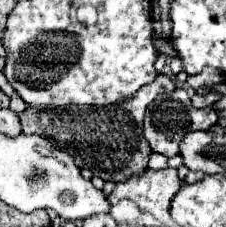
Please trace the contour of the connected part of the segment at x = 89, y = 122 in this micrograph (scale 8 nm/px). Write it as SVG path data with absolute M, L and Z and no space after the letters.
M158 74L154 82L148 86L142 86L130 100L112 104L112 106L100 106L92 110L80 110L80 108L36 108L28 106L20 114L22 132L24 134L40 134L48 138L58 150L68 152L78 168L88 168L94 176L100 176L102 180L112 182L124 182L144 170L148 170L148 160L152 154L152 148L148 146L148 140L144 138L142 120L146 114L148 104L164 92L176 90L176 82L166 76Z

